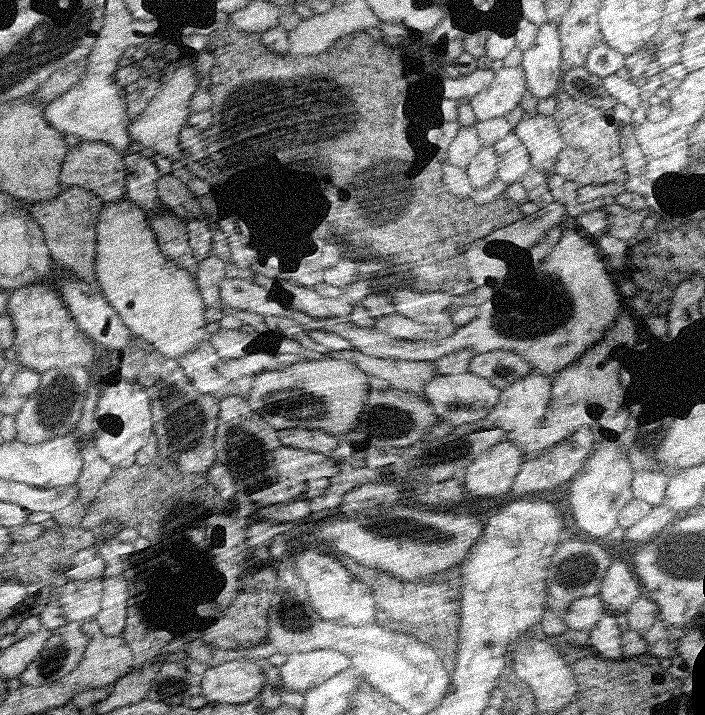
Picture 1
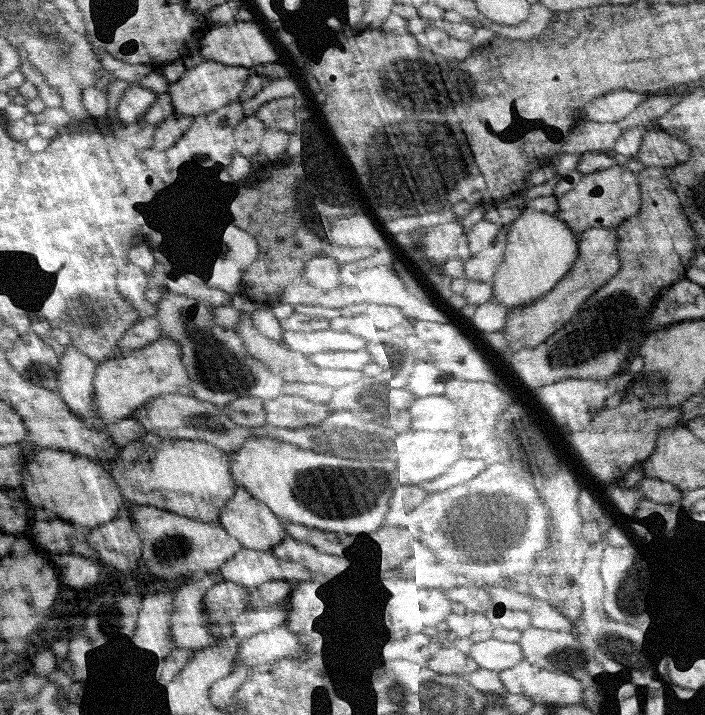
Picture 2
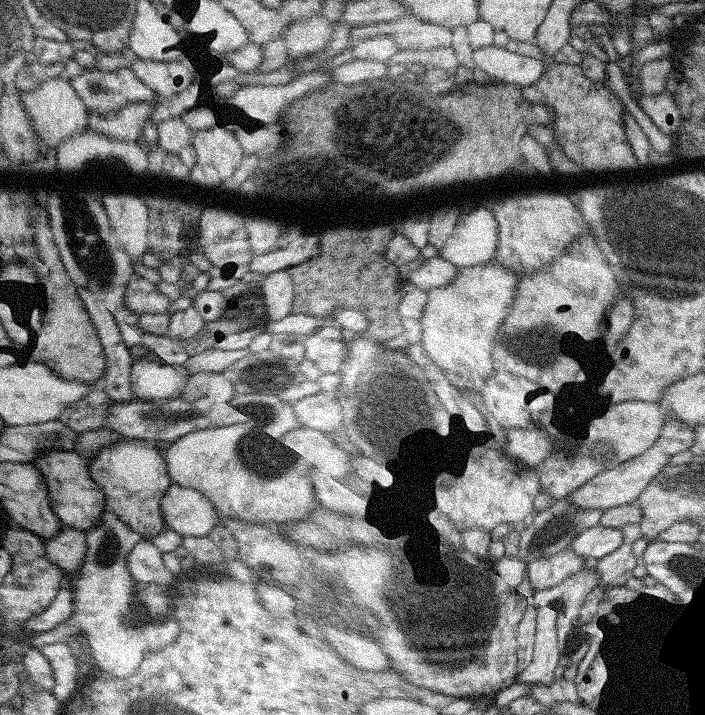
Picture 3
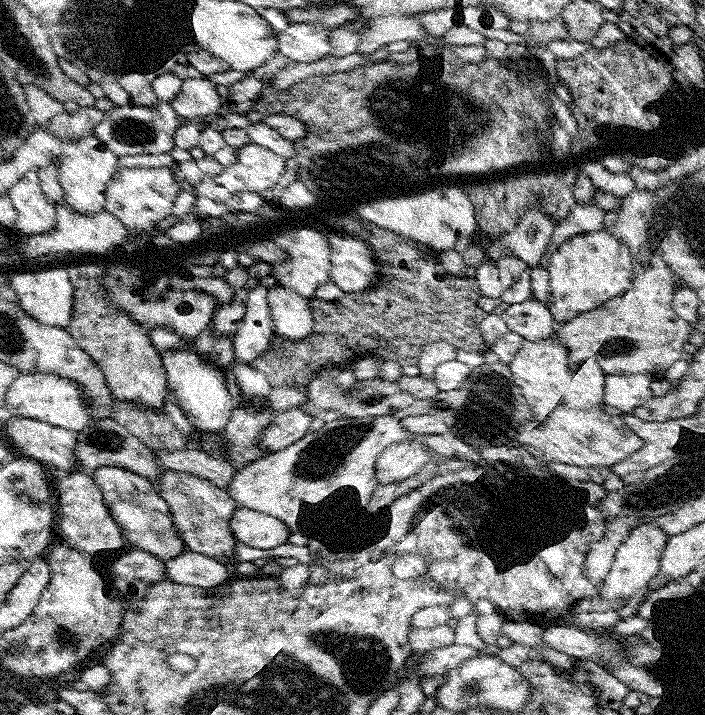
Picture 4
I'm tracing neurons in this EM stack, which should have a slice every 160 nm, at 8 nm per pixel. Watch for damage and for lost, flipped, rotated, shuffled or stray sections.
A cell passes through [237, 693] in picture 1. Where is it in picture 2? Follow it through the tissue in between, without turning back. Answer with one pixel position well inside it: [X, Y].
[491, 654]

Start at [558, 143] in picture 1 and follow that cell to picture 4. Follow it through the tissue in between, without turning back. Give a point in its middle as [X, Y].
[200, 98]

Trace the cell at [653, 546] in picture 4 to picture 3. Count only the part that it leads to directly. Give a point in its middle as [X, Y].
[544, 663]

